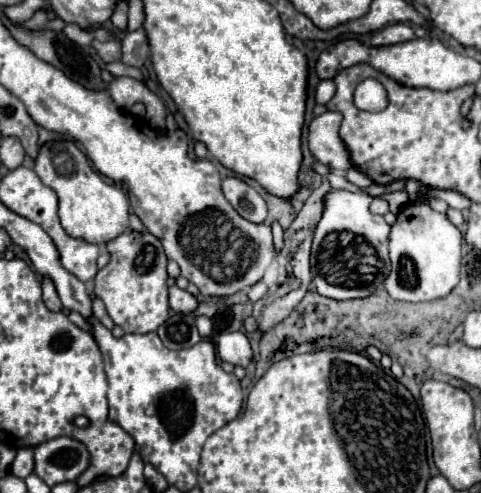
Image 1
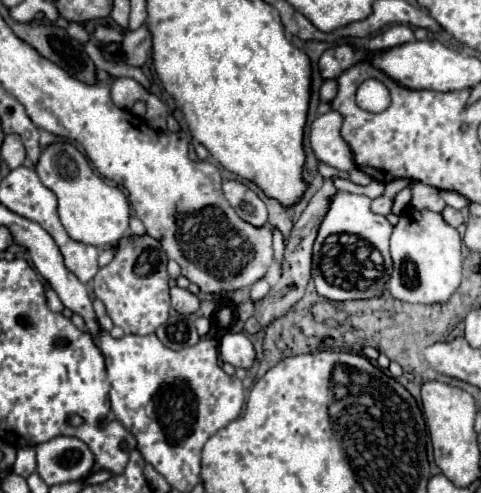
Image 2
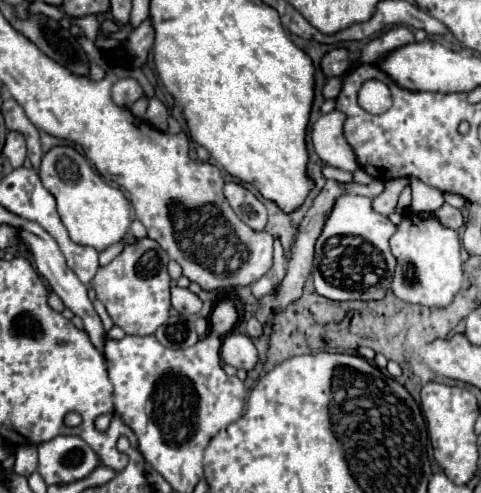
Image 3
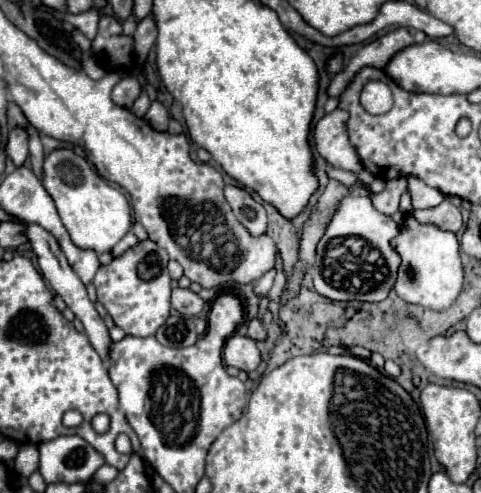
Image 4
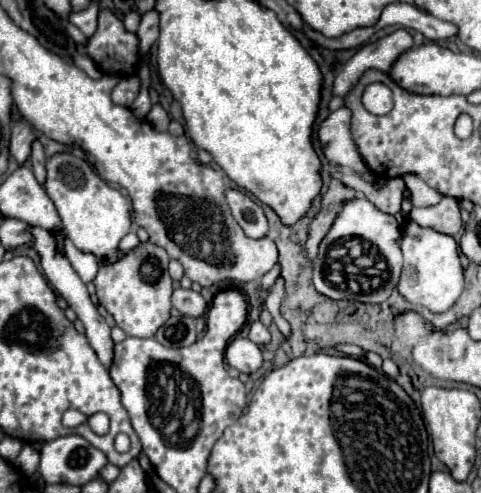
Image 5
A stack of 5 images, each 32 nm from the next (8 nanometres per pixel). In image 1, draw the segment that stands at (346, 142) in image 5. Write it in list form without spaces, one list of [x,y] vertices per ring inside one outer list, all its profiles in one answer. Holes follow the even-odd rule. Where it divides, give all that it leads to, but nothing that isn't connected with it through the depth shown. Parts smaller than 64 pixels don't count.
[[[324,112],[316,116],[308,128],[308,148],[312,156],[332,170],[352,168],[348,150],[338,136],[340,122],[340,112]]]

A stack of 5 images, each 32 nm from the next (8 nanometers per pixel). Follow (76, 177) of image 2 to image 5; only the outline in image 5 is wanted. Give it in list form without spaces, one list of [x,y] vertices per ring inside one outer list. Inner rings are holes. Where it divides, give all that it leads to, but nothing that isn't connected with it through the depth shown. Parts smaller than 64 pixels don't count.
[[[58,152],[46,160],[44,188],[60,214],[64,232],[78,250],[92,252],[96,258],[106,258],[106,262],[120,258],[118,242],[132,228],[130,202],[120,190],[108,186],[88,162],[70,152]]]

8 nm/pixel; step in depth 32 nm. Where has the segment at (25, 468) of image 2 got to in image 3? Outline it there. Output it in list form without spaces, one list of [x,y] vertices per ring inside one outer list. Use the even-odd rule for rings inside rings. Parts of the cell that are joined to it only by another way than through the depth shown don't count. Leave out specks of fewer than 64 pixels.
[[[22,446],[16,450],[16,464],[14,472],[20,476],[30,476],[38,466],[36,460],[36,446]]]

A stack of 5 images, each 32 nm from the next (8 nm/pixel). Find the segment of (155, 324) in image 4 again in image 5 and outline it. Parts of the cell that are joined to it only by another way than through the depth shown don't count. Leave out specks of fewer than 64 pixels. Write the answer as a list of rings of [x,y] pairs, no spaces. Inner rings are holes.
[[[140,242],[114,264],[100,266],[94,280],[98,302],[114,316],[116,326],[120,326],[128,336],[154,336],[156,330],[168,320],[172,308],[172,278],[168,276],[168,260],[170,258],[164,248],[152,242]]]

